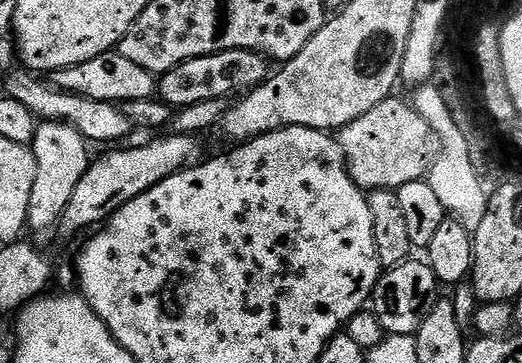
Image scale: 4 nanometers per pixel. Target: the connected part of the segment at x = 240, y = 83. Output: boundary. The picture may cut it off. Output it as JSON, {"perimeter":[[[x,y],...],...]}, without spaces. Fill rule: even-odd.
{"perimeter":[[[227,50],[217,54],[198,56],[170,68],[158,78],[158,97],[161,102],[173,108],[183,108],[190,104],[202,104],[202,100],[215,98],[231,99],[243,96],[255,86],[261,86],[269,78],[269,59],[252,50]],[[231,94],[236,94],[232,95]]]}

